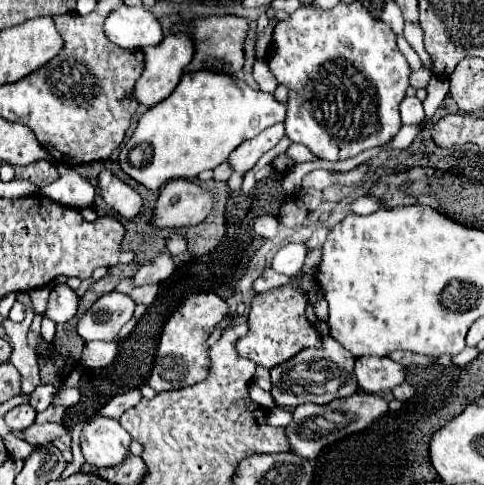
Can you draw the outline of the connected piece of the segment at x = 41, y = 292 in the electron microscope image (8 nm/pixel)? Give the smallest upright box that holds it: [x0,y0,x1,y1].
[28,282,54,316]

